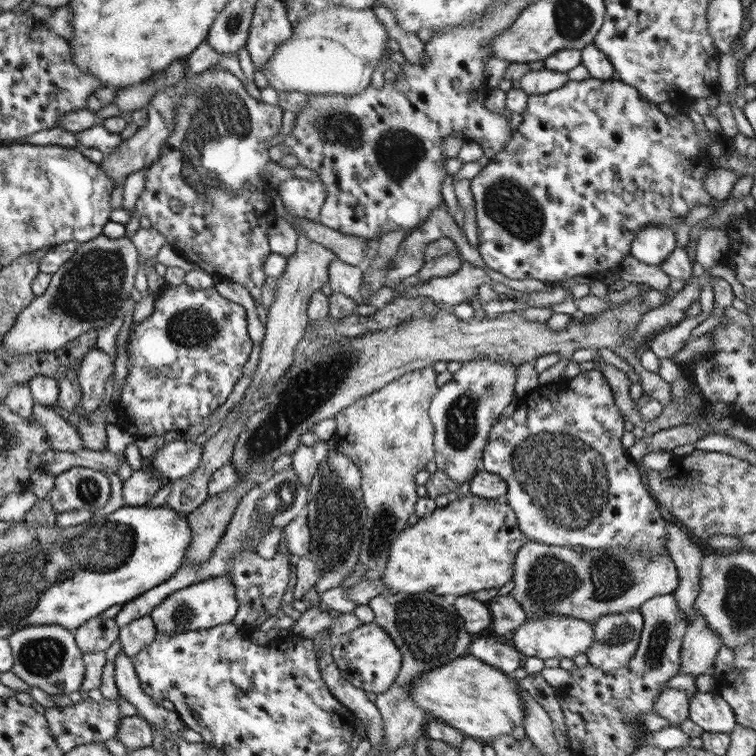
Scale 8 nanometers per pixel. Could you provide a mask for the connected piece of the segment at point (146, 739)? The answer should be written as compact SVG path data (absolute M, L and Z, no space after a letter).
M133 715L120 718L114 738L121 742L126 750L127 748L135 750L141 747L151 747L153 734L155 733L150 729L147 720Z

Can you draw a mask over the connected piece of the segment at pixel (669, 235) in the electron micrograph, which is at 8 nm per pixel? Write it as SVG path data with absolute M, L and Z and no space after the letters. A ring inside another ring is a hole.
M662 224L643 226L633 235L629 253L643 264L659 266L675 247L673 233Z

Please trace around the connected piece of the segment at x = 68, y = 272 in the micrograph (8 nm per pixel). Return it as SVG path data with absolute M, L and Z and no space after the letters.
M99 234L78 244L71 258L51 275L47 290L41 296L33 297L17 314L15 324L1 340L3 351L13 359L39 352L50 353L89 330L107 327L129 297L135 270L137 251L126 236L111 239Z

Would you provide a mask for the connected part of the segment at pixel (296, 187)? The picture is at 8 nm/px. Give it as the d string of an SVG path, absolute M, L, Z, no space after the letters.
M286 178L278 184L278 195L283 206L296 217L309 220L317 219L326 190L322 181L317 179Z

